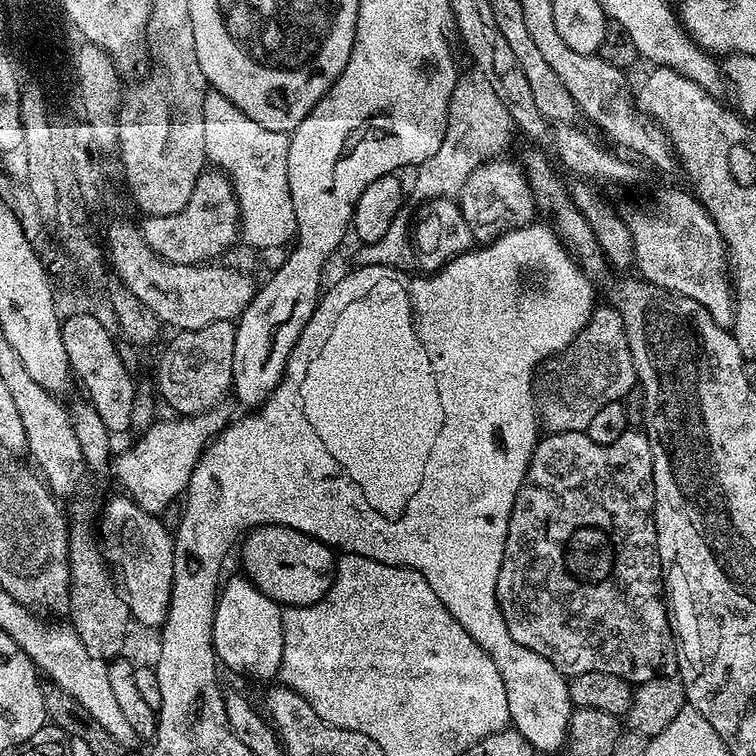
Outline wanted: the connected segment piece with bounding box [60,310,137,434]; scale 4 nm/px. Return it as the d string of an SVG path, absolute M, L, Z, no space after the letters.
M77 310L73 316L64 316L60 329L62 330L62 346L66 346L66 358L72 367L72 376L80 379L84 387L87 403L98 410L98 418L102 418L109 434L124 432L133 427L134 394L137 381L133 373L122 366L122 358L118 358L116 340L113 333L98 322L89 312Z

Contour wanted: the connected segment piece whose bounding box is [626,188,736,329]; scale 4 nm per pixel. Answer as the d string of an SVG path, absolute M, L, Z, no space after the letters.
M668 188L653 208L627 213L628 229L634 242L634 268L643 279L686 298L694 298L718 326L731 329L736 313L728 250L710 214L691 191Z

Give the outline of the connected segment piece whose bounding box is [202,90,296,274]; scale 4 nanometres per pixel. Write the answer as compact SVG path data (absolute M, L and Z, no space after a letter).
M210 90L206 94L206 98L202 102L202 127L204 136L206 137L206 160L209 165L215 166L219 171L223 172L232 183L232 189L236 195L236 201L240 207L240 234L239 239L244 240L252 248L263 248L262 264L267 269L267 273L274 273L282 268L289 249L286 247L291 245L296 239L296 219L294 218L294 202L290 202L290 178L288 177L288 141L289 133L275 132L274 130L266 130L262 126L258 126L258 122L254 122L254 118L246 118L246 114L242 114L242 110L238 110L238 106L234 106L234 102L230 102L230 98L226 98L221 92Z

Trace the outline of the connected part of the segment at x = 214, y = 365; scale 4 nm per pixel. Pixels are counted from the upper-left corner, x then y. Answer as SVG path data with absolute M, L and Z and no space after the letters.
M223 320L222 322L214 322L210 326L202 326L202 330L190 330L189 332L177 331L176 336L168 344L168 349L164 352L164 357L160 360L160 369L156 372L156 380L154 379L155 387L158 389L158 396L161 401L164 400L173 408L173 413L179 414L180 416L197 416L200 412L205 412L211 408L216 407L217 404L221 403L225 399L224 395L229 395L232 387L232 367L234 366L234 334L236 333L236 325L231 320Z

